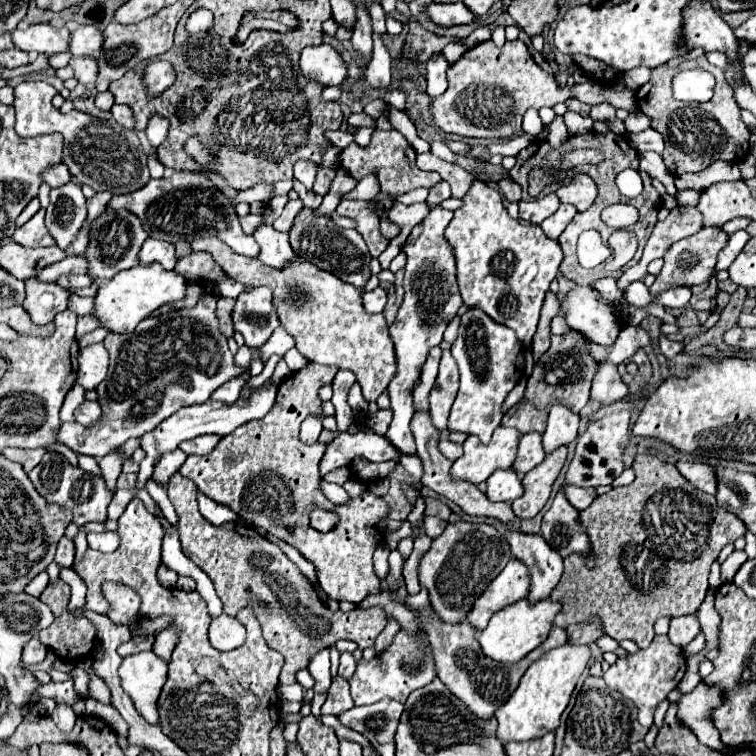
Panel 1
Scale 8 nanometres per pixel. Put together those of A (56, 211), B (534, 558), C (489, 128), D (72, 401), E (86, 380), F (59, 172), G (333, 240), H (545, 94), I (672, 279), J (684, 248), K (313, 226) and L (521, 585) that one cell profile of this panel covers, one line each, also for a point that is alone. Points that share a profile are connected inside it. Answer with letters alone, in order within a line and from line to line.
A
B
C H
D
E
F
G K
I J
L

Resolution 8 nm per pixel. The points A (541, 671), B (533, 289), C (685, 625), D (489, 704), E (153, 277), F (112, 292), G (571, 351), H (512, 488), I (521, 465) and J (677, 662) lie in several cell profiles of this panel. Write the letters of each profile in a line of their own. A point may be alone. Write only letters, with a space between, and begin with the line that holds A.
A
B
C
D
E F
G
H
I
J

